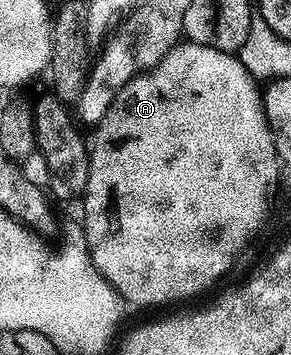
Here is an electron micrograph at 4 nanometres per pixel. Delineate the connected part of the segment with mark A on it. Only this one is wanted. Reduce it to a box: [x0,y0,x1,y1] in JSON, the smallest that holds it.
[83,39,272,301]

